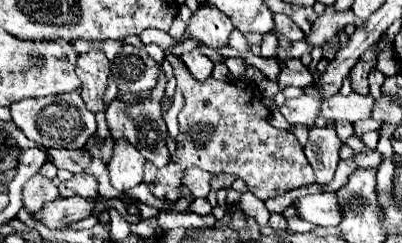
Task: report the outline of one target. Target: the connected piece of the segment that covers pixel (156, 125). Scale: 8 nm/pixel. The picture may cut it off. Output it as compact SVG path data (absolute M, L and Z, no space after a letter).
M146 45L144 47L146 53L158 63L160 67L160 83L156 85L156 89L150 93L150 97L138 101L138 103L124 103L120 99L112 99L112 103L108 105L106 109L106 121L108 121L108 127L110 127L110 135L112 139L128 139L134 147L138 147L138 151L148 159L152 161L158 169L168 165L168 147L166 147L166 135L168 135L168 129L166 129L166 123L162 119L162 105L160 105L160 99L164 95L164 89L166 89L166 75L164 75L164 69L162 69L162 59L164 59L164 51L158 47L158 45Z

